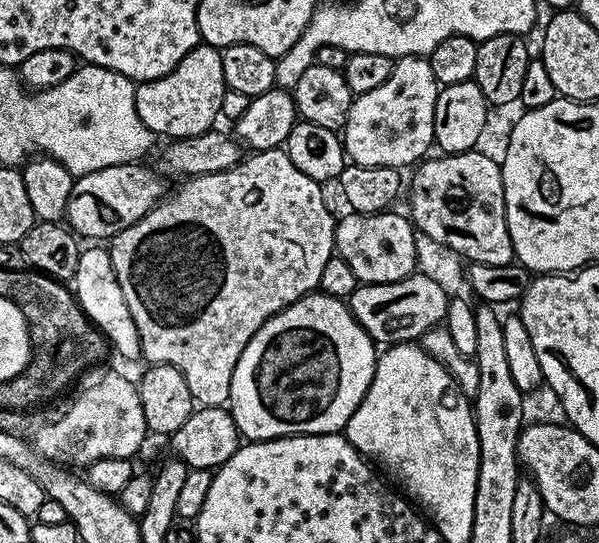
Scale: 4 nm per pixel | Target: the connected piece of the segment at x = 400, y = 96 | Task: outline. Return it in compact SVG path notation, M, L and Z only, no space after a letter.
M427 57L399 59L393 65L390 80L386 80L386 84L353 97L350 116L342 131L345 155L357 166L405 168L404 166L411 167L419 163L429 153L427 150L433 149L434 146L434 104L441 89L440 83L434 76L434 68L430 68Z

